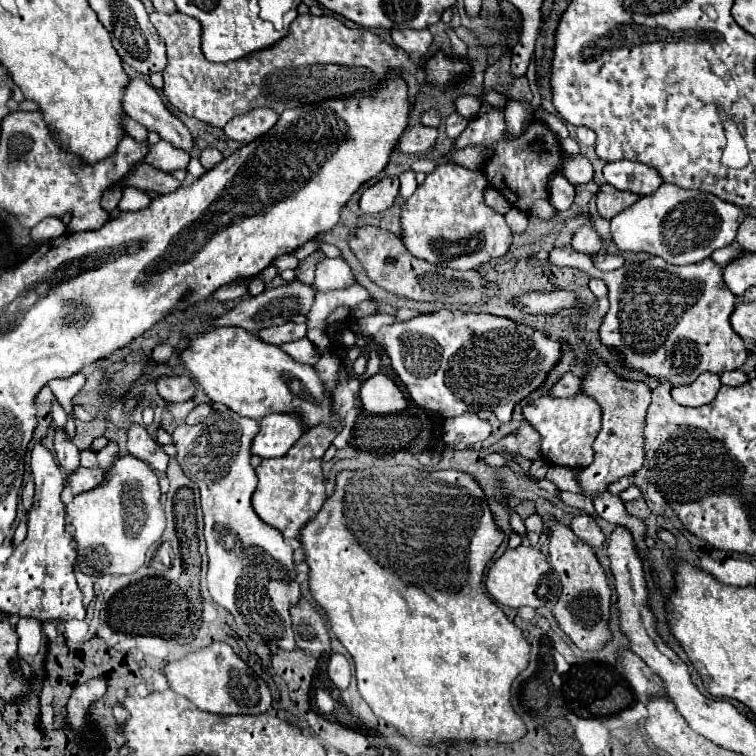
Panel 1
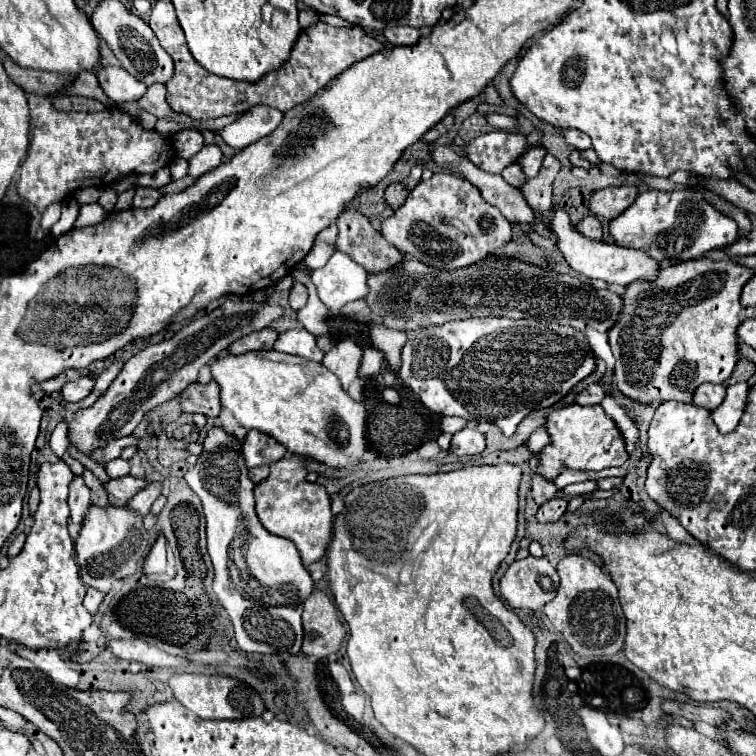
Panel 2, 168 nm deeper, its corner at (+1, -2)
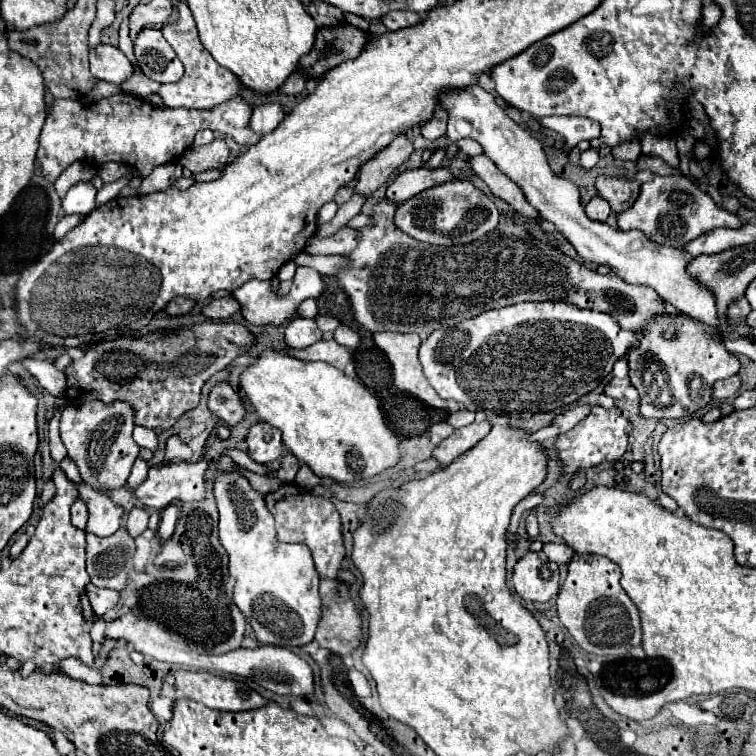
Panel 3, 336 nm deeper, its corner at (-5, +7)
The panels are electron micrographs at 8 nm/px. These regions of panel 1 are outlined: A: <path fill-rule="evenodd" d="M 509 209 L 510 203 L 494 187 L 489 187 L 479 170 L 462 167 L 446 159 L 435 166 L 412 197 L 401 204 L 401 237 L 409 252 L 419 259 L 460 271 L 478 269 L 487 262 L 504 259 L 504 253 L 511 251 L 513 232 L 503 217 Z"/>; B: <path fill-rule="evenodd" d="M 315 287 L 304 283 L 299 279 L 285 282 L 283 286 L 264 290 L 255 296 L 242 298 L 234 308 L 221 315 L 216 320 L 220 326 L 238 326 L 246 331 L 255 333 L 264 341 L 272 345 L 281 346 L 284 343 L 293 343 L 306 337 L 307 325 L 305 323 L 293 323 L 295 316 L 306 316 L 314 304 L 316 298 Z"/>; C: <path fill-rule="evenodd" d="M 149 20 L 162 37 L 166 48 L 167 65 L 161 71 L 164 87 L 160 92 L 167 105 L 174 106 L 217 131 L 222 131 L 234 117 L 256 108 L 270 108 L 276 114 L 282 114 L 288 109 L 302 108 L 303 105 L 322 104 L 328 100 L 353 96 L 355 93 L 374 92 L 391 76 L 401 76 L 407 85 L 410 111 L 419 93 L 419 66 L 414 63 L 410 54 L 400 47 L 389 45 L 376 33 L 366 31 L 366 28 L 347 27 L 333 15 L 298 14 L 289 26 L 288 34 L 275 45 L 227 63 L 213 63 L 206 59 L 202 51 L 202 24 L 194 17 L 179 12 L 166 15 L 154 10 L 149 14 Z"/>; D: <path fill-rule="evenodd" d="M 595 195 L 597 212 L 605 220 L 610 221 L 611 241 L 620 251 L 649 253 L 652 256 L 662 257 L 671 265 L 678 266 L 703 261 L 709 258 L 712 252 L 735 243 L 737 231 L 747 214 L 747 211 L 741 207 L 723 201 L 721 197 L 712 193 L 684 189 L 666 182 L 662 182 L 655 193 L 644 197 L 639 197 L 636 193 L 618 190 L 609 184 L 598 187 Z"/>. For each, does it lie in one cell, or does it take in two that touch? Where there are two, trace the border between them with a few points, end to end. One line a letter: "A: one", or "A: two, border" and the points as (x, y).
A: two, border (488, 187), (482, 192), (483, 200), (502, 215)
B: two, border (292, 320), (290, 319), (278, 325), (267, 326), (262, 328), (257, 334)
C: one
D: two, border (639, 197), (630, 206), (609, 220)

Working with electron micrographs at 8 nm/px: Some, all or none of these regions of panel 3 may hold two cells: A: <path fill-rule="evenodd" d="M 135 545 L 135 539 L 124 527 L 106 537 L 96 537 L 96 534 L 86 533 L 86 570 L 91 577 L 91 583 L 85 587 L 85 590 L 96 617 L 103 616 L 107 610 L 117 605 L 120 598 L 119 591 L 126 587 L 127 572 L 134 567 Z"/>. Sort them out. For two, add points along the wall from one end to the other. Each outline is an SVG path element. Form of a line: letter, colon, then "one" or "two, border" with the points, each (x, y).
A: two, border (91, 583), (99, 587), (118, 591)

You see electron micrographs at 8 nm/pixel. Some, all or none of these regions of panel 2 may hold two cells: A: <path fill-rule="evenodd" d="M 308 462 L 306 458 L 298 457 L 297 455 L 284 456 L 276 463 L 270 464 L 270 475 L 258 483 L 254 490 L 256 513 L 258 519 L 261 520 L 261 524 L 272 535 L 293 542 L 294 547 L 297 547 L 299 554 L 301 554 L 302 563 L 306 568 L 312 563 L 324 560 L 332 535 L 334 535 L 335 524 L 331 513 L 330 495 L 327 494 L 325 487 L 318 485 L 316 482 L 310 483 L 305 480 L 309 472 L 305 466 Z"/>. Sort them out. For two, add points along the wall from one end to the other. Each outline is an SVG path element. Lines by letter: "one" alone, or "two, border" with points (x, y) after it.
A: one

